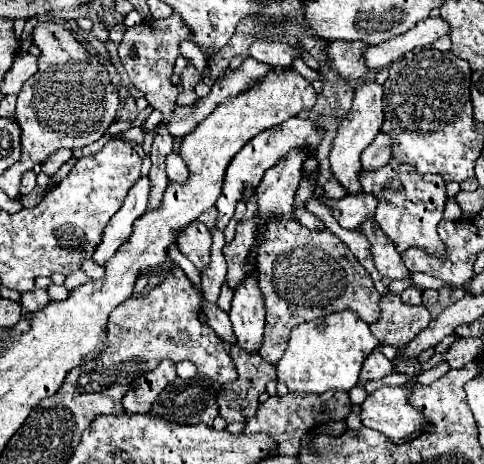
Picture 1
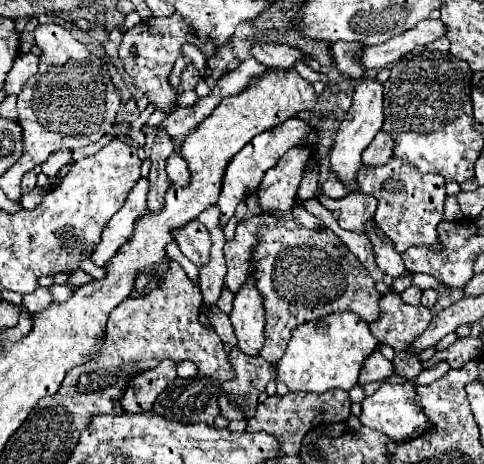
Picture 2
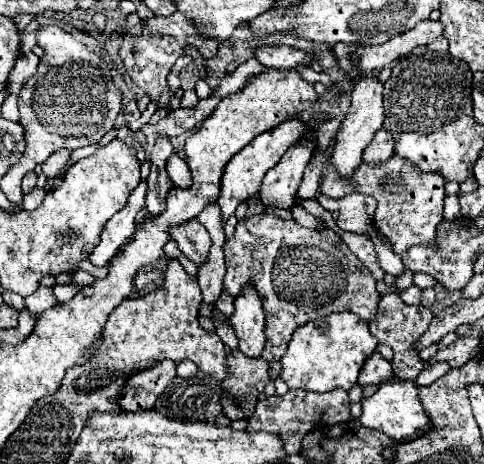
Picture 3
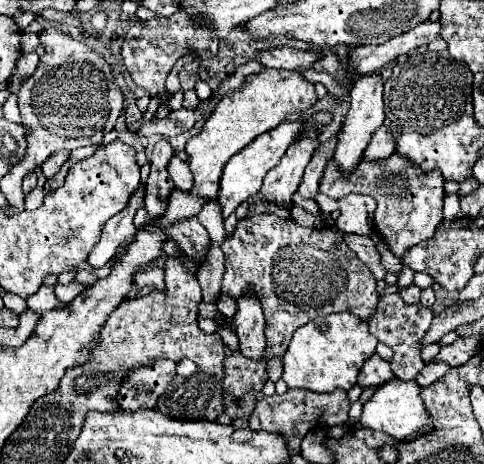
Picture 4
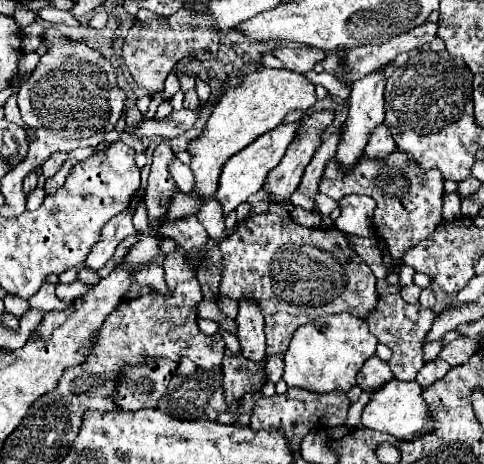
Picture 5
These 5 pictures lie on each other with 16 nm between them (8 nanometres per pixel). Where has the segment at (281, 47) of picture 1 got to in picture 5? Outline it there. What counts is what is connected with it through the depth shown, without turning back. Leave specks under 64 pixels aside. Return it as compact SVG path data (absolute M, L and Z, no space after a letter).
M278 48L278 50L262 54L262 66L286 68L286 70L296 70L296 72L304 74L304 72L312 70L314 64L320 62L322 58L324 58L324 52L316 50L316 48L306 48L306 50Z

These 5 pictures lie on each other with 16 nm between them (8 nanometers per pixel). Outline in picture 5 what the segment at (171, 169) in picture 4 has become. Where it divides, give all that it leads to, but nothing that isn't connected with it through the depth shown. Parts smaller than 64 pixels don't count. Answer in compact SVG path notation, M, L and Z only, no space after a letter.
M178 158L172 160L172 166L170 166L170 176L174 178L176 186L182 188L184 192L192 192L192 186L194 186L194 180L192 180L192 172L186 164L182 164Z

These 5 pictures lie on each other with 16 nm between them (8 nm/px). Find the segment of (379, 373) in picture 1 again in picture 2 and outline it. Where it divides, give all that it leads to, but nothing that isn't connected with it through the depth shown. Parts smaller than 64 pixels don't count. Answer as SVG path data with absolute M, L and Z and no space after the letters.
M376 350L376 352L372 352L372 356L368 356L368 360L364 360L364 366L362 366L362 370L360 370L358 382L360 382L360 384L366 384L366 382L384 380L384 378L390 376L392 372L394 372L392 362L386 360L380 350Z

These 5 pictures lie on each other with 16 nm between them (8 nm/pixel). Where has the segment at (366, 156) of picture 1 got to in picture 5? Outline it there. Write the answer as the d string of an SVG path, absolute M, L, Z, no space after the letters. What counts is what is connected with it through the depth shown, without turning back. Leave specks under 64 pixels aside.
M380 124L380 128L376 128L376 132L372 132L372 140L368 142L368 148L364 150L364 156L376 160L376 158L386 158L392 154L392 148L396 148L392 134L388 132L388 128L384 124Z

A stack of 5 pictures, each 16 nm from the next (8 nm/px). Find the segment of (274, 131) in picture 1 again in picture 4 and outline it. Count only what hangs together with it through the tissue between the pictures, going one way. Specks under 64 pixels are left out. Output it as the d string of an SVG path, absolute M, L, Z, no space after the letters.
M300 120L278 124L276 130L260 134L256 140L252 140L252 144L244 146L236 156L232 156L228 160L228 164L224 166L222 178L220 178L220 194L218 194L218 204L222 206L222 218L224 220L236 210L236 206L240 202L246 202L250 196L254 196L260 190L266 172L280 162L280 158L284 156L288 146L294 144L302 136L302 130L304 130L304 124Z

